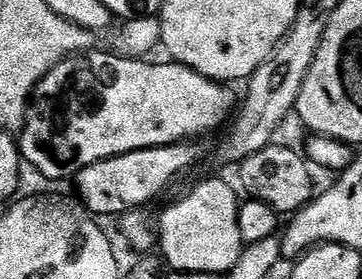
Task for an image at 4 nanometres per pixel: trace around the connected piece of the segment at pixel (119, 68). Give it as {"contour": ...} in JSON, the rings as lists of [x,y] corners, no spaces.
{"contour":[[[96,48],[58,62],[36,84],[35,92],[31,96],[27,118],[17,138],[24,163],[30,169],[32,166],[43,178],[71,180],[81,172],[81,168],[97,164],[97,160],[112,158],[114,154],[199,140],[202,134],[211,134],[223,125],[228,125],[236,109],[237,98],[235,102],[234,96],[227,91],[230,89],[224,83],[212,82],[210,78],[201,76],[188,66],[180,66],[174,60],[151,61],[155,60],[136,60],[118,52],[106,54],[102,48]]]}

